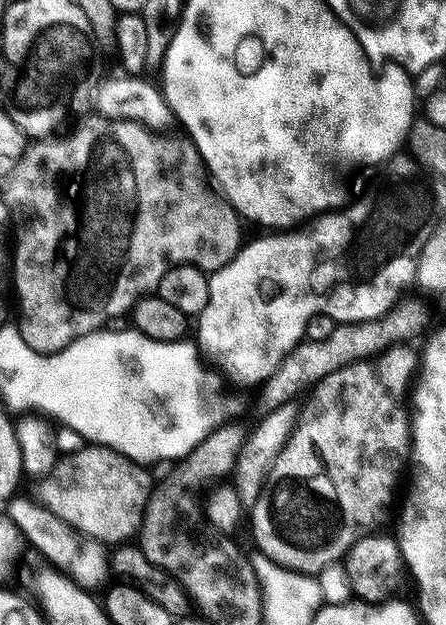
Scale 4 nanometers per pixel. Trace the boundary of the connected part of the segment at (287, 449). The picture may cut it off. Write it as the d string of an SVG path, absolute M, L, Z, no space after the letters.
M406 343L391 345L390 348L379 353L374 362L371 360L355 361L316 382L311 390L311 393L313 392L312 399L305 407L303 405L298 415L296 428L293 429L287 443L282 447L279 459L273 463L272 469L268 472L258 499L251 502L250 505L252 508L252 537L256 540L257 547L260 548L257 550L263 556L269 557L274 563L295 573L317 575L324 568L343 562L350 547L354 547L354 543L358 543L363 537L373 536L377 531L383 530L380 528L387 523L388 516L392 513L392 501L396 497L396 487L404 473L406 463L409 464L411 458L411 416L408 396L420 366L419 354L417 351L415 353L412 347Z

